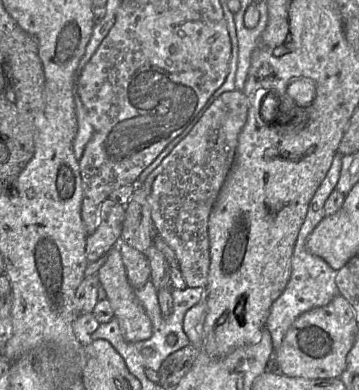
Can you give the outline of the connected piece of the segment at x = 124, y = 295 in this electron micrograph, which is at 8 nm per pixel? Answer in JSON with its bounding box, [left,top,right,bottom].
[97,247,152,342]

